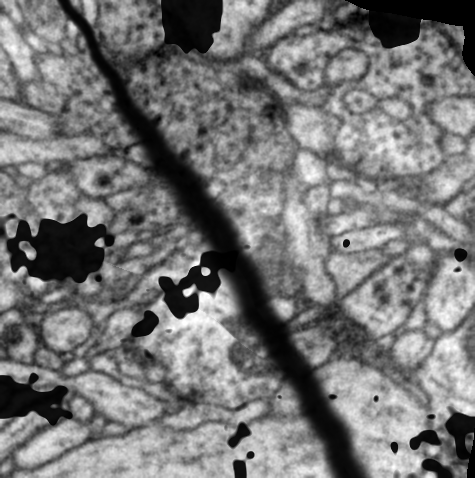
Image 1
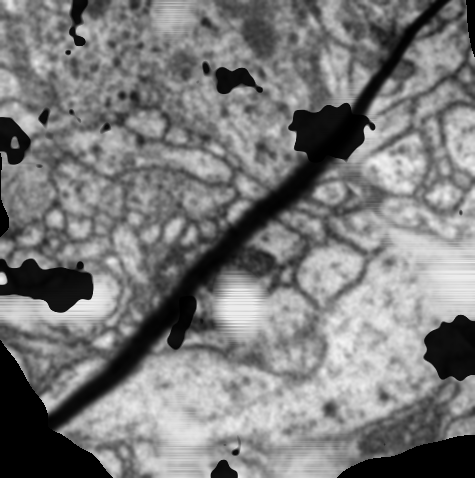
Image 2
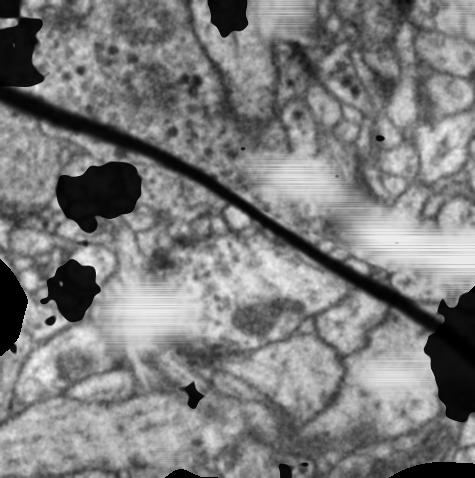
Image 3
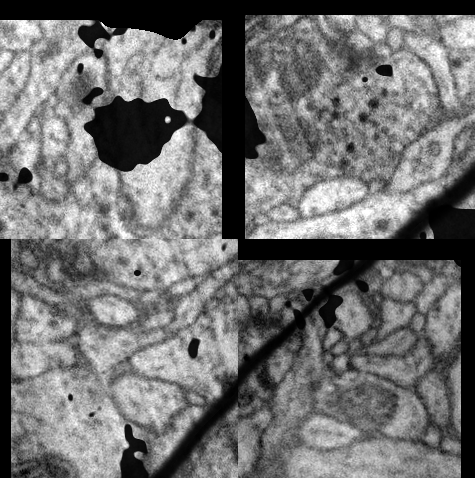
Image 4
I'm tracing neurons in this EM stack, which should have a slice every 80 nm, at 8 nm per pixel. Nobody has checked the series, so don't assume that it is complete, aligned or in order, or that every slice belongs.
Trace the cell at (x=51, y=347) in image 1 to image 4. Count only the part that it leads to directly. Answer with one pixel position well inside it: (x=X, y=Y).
(x=349, y=314)

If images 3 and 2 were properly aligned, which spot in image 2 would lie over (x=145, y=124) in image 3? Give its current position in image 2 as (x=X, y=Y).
(x=182, y=101)

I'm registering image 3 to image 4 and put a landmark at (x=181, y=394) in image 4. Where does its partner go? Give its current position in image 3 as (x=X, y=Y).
(x=315, y=327)

